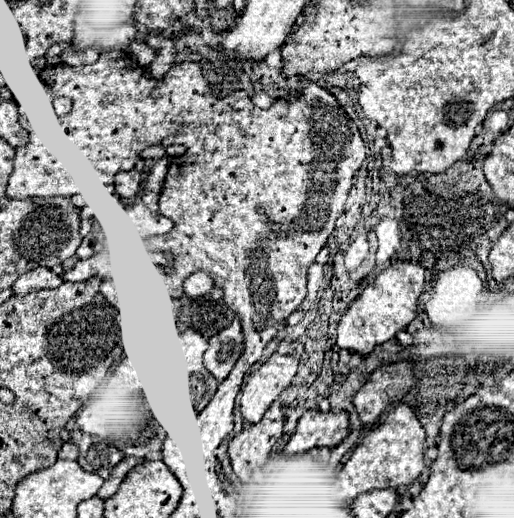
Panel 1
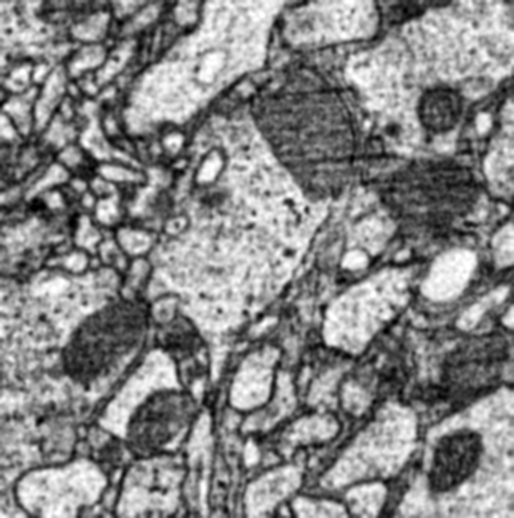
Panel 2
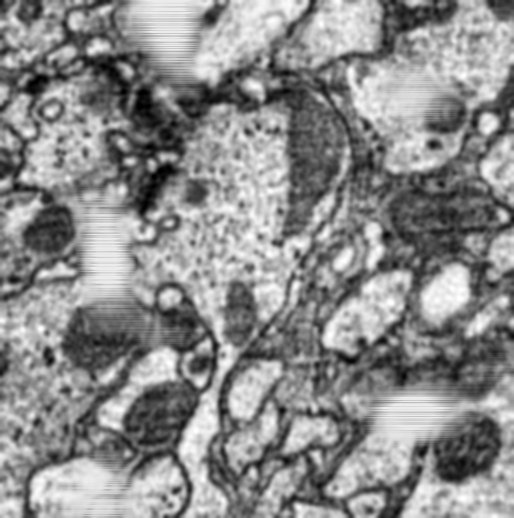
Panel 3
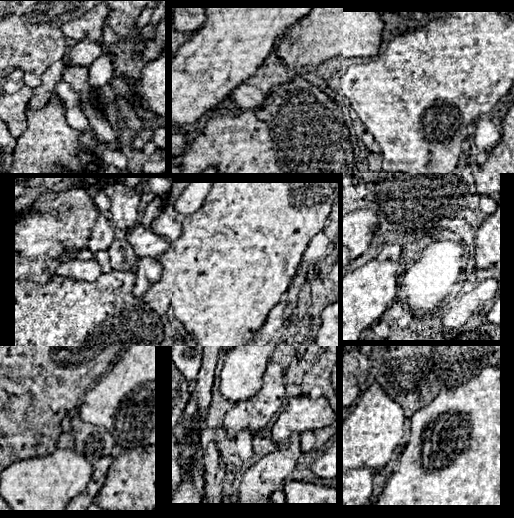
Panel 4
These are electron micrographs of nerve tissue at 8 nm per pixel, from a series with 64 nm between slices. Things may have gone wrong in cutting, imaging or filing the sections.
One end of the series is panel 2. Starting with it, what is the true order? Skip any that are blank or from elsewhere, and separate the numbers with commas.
2, 4, 3, 1

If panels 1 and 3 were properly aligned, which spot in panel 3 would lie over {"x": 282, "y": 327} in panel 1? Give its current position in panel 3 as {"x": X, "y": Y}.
{"x": 263, "y": 335}

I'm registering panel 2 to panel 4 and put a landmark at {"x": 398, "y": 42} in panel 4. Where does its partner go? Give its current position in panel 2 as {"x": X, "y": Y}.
{"x": 399, "y": 30}

